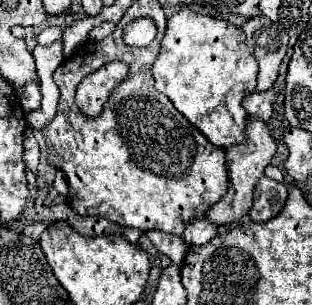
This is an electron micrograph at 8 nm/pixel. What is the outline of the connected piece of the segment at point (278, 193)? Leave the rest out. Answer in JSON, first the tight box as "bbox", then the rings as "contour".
{"bbox":[249,177,287,221],"contour":[[[263,177],[255,187],[255,201],[249,211],[249,217],[253,221],[269,221],[273,219],[287,201],[287,187],[283,183],[277,183],[269,177]]]}

